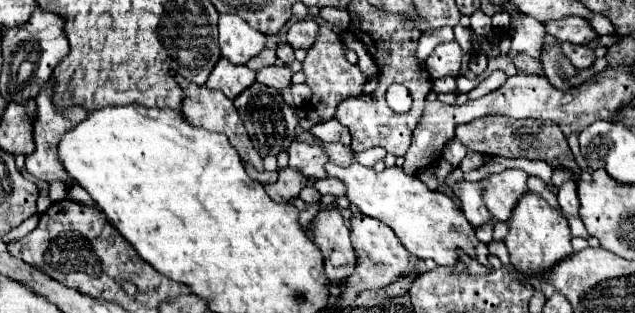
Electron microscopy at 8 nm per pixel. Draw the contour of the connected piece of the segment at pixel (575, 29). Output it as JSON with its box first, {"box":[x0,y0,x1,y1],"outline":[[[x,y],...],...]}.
{"box":[544,17,600,45],"outline":[[[578,17],[550,21],[550,23],[544,23],[544,27],[548,35],[556,37],[562,43],[572,43],[572,45],[588,45],[590,41],[600,37],[586,19],[578,19]]]}

